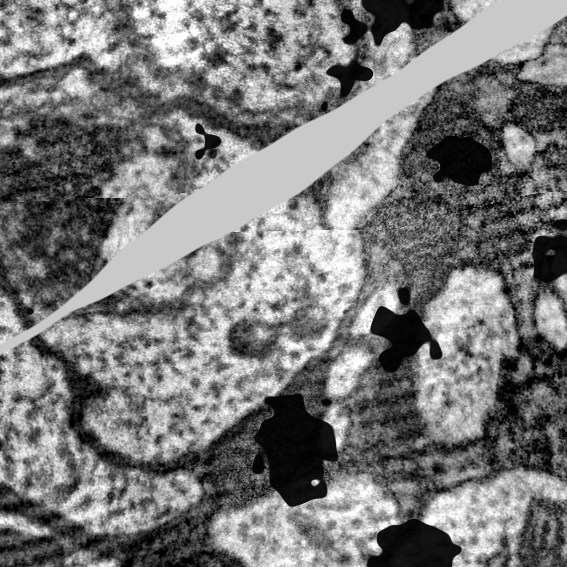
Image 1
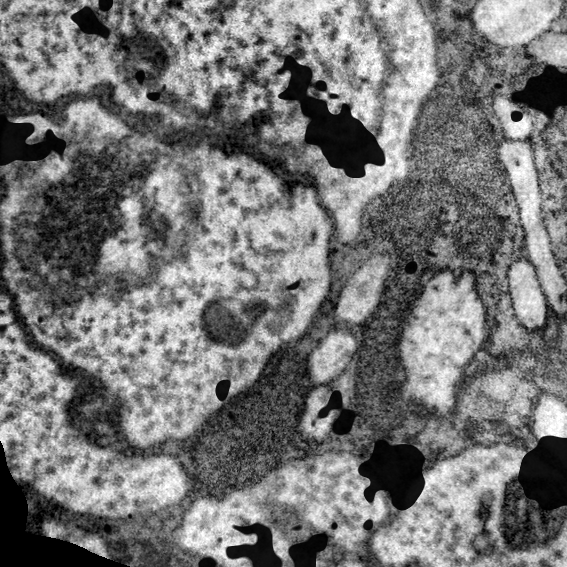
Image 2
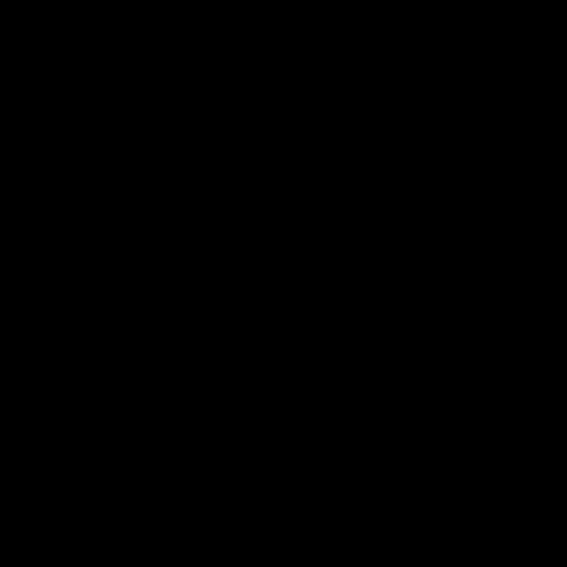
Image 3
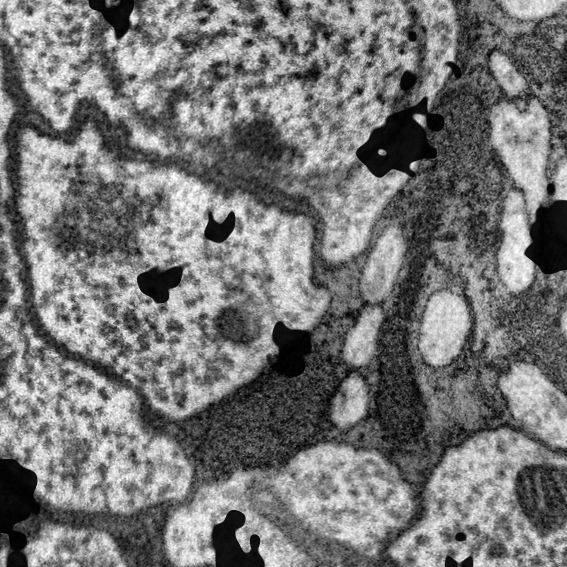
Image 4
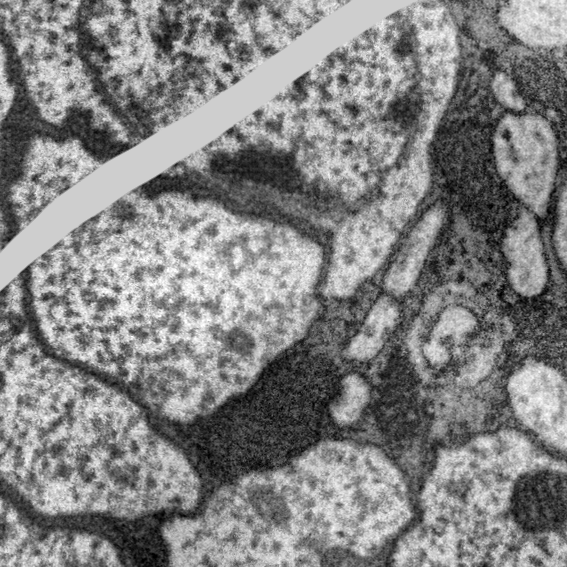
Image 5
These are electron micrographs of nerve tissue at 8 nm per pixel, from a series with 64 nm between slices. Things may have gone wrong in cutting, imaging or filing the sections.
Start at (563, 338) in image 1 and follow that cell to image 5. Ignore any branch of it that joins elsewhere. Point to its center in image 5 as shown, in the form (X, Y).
(527, 271)

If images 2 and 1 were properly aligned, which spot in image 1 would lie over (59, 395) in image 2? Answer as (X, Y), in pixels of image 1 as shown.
(73, 399)

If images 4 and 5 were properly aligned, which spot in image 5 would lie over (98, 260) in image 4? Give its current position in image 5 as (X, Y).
(100, 271)

